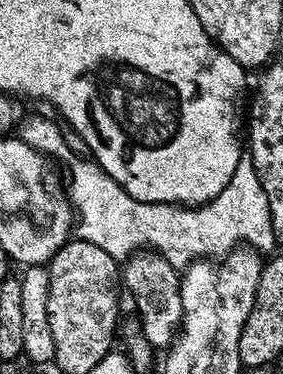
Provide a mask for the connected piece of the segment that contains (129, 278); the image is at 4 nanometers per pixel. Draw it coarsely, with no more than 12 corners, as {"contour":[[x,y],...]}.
{"contour":[[151,250],[128,257],[122,284],[139,331],[171,348],[182,318],[181,273]]}

